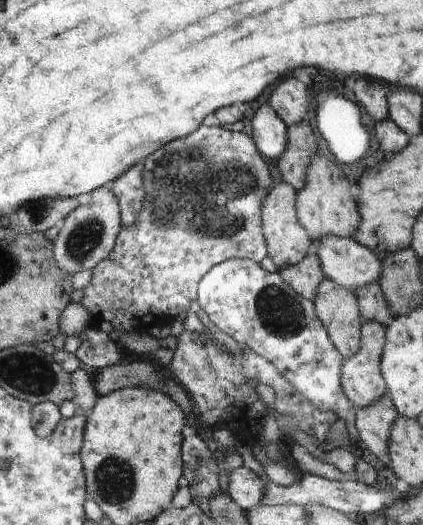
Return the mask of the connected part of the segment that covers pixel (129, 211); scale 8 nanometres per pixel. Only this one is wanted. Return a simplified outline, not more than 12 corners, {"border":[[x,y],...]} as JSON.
{"border":[[141,164],[110,184],[122,224],[133,224],[143,208]]}

